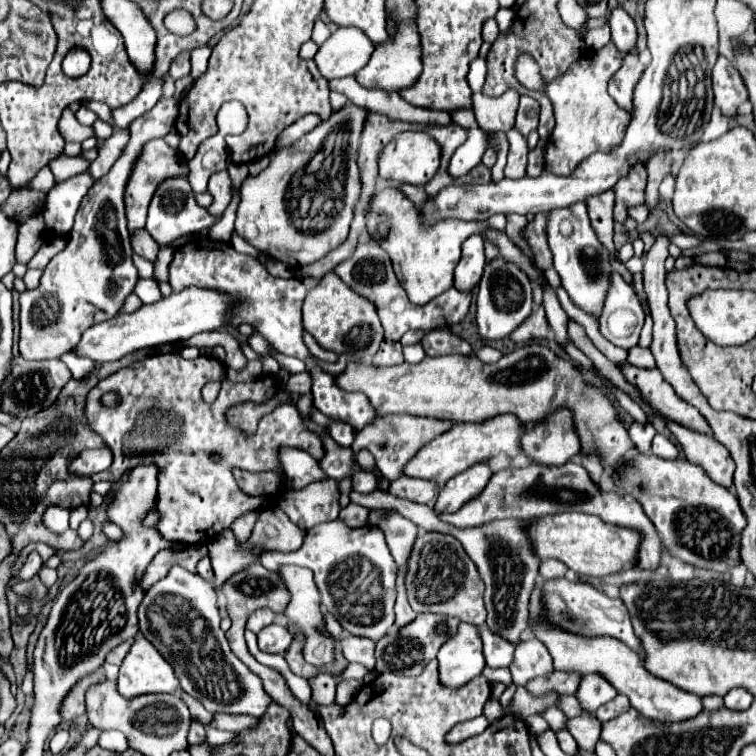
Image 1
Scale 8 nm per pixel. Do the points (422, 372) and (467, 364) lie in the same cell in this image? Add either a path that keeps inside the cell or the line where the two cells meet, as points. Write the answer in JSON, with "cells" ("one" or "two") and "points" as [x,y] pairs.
{"cells":"one","points":[[444,365]]}

